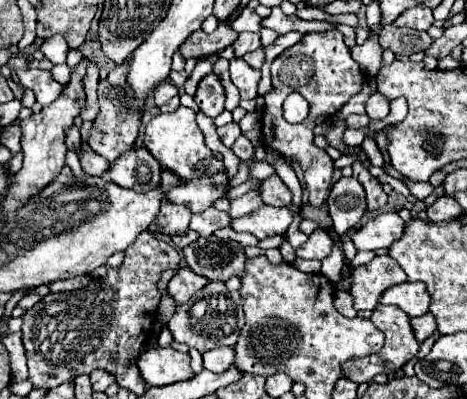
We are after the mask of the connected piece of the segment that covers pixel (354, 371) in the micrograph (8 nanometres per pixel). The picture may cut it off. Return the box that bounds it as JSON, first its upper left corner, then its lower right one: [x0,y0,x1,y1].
[342,305,420,383]

